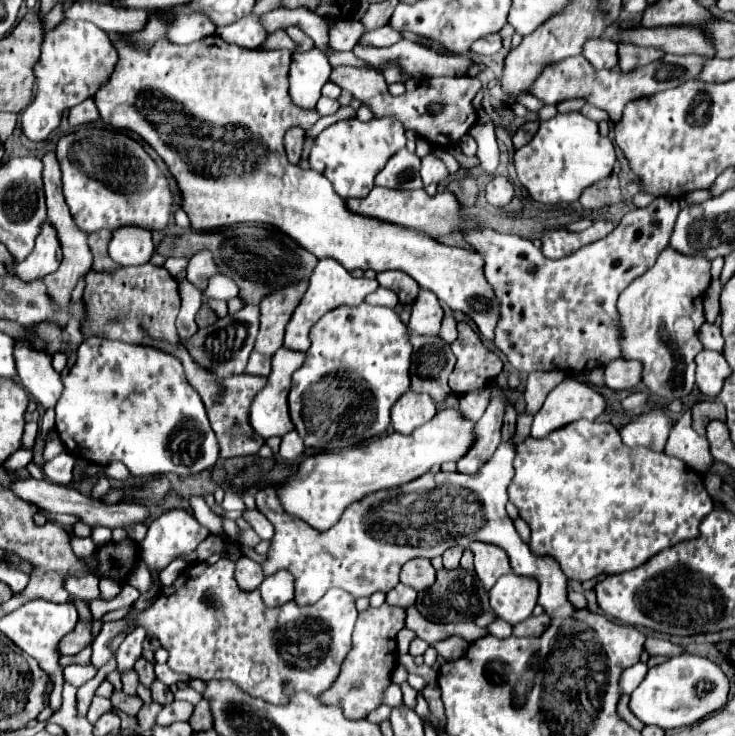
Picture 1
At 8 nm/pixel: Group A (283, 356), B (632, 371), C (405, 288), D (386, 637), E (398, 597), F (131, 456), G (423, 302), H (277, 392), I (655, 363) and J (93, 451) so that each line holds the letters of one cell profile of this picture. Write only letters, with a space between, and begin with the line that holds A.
A H
B
C
D
E
F J
G
I

